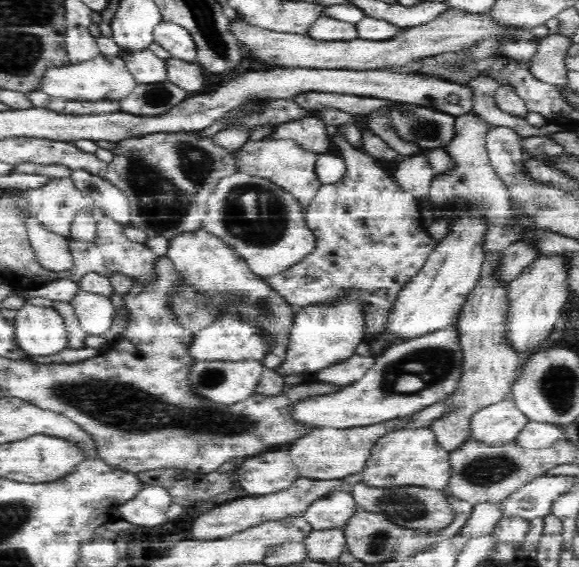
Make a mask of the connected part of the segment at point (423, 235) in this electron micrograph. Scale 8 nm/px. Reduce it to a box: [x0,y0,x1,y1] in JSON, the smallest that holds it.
[264,136,437,335]

